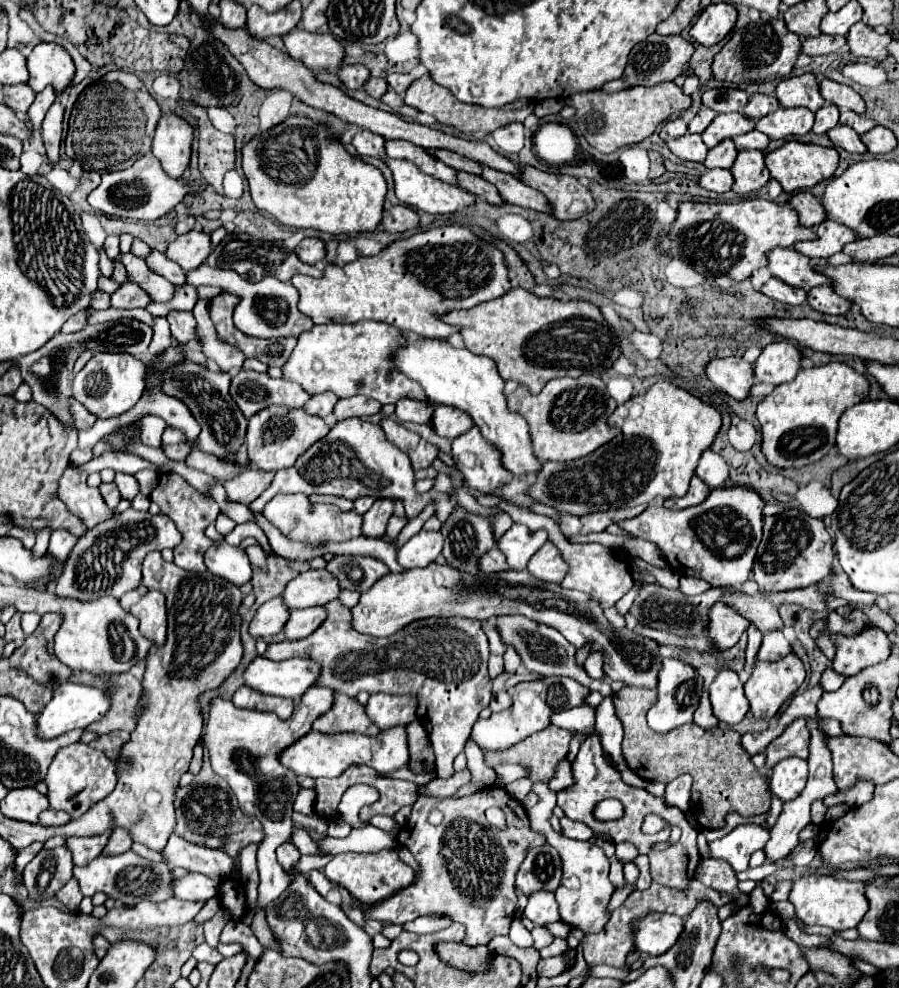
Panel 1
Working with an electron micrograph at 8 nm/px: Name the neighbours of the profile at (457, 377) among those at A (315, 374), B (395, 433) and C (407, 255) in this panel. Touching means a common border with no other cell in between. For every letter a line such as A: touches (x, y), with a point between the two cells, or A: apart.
A: touches (404, 374)
B: apart
C: touches (424, 336)

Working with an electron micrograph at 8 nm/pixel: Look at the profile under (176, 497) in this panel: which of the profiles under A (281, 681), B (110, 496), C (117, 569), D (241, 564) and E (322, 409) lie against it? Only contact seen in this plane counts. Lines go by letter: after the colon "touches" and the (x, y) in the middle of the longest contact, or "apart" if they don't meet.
A: apart
B: apart
C: touches (181, 537)
D: touches (204, 555)
E: apart

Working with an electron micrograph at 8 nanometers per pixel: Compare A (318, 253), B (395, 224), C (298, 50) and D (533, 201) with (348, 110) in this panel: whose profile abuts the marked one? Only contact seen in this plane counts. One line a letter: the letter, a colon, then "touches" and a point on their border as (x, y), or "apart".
A: apart
B: apart
C: touches (298, 61)
D: touches (498, 170)

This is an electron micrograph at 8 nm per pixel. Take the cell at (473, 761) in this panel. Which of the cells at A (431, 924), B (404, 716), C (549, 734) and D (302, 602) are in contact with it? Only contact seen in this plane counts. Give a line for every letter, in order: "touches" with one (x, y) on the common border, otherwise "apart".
A: apart
B: apart
C: touches (484, 761)
D: apart

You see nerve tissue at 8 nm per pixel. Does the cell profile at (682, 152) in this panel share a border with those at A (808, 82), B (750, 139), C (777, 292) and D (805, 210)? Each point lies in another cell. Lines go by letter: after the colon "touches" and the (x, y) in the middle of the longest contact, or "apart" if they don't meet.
A: apart
B: apart
C: apart
D: apart

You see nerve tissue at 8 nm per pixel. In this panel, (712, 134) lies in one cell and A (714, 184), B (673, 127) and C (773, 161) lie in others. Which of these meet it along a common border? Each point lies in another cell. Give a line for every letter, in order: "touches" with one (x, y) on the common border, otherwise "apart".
A: apart
B: apart
C: apart

